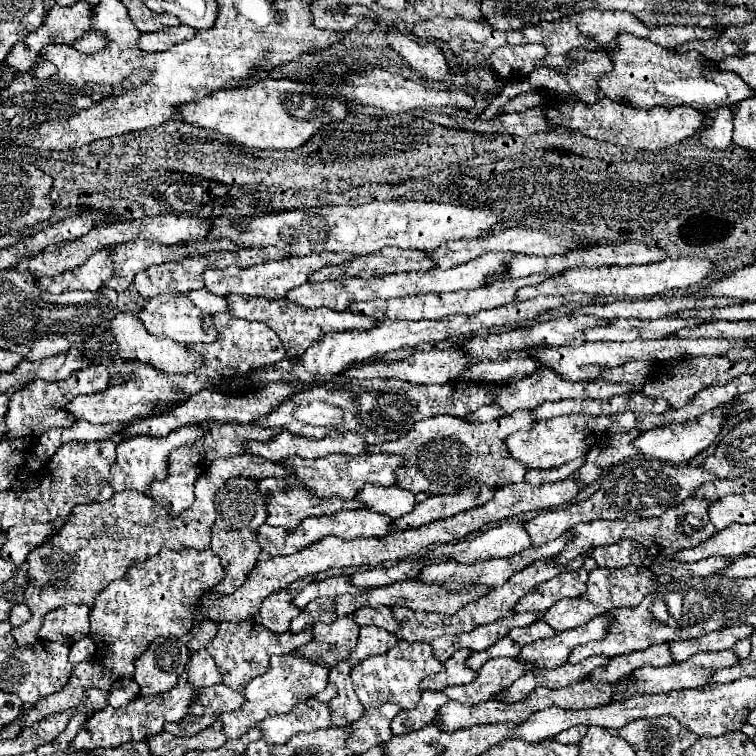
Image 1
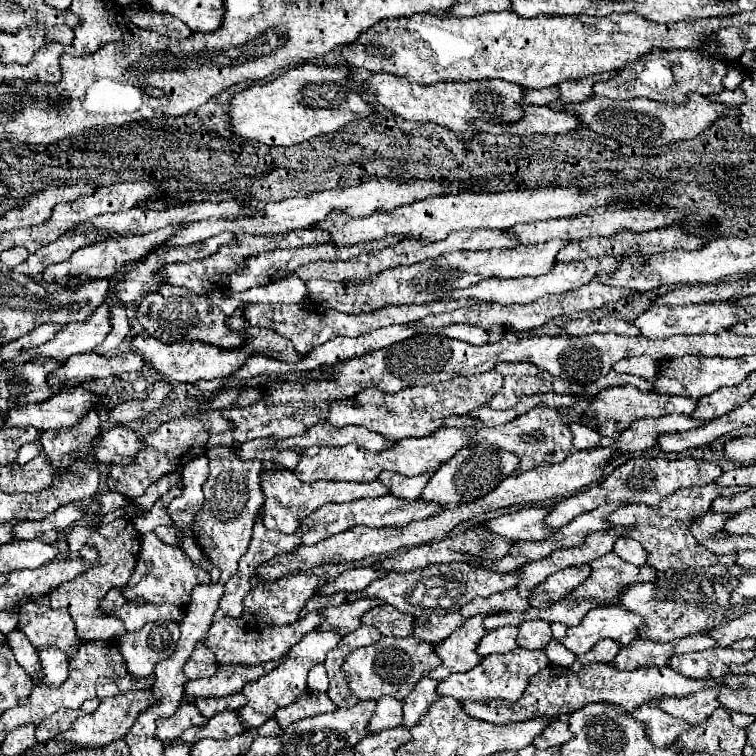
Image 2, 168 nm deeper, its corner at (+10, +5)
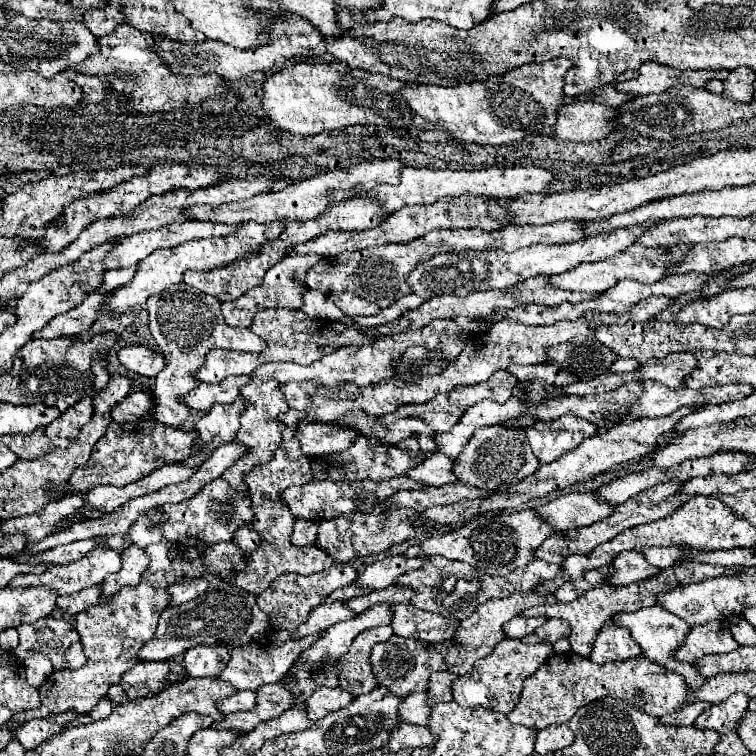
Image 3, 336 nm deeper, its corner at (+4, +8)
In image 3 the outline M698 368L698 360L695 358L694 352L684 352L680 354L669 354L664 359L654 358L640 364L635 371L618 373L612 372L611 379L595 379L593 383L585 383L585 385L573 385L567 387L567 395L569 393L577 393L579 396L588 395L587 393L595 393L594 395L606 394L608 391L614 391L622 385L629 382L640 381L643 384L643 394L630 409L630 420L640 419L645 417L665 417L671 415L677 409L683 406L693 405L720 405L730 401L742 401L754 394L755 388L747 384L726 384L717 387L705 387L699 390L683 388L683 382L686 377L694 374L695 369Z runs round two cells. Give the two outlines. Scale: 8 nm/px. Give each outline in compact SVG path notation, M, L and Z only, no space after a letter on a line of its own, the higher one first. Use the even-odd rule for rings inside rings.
M684 352L680 354L669 354L664 359L654 358L640 364L635 371L618 373L612 372L611 379L595 379L593 383L585 385L573 385L567 387L569 393L577 393L579 396L595 393L594 395L606 394L608 391L614 391L622 385L635 381L656 381L666 385L669 389L682 389L686 377L694 374L698 368L698 360L694 352Z
M642 381L643 394L630 409L630 420L645 417L665 417L683 406L720 405L730 401L742 401L754 394L755 388L747 384L726 384L705 387L699 390L689 388L669 389L656 381Z

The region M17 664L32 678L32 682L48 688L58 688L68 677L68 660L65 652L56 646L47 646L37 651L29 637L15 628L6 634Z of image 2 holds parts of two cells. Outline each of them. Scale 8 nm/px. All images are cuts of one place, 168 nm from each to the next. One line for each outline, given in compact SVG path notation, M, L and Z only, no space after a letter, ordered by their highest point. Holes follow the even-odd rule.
M15 628L6 634L7 643L11 648L17 664L27 672L32 679L41 677L41 666L38 658L38 651L33 647L29 637L22 630Z
M47 646L38 651L41 666L41 677L32 679L36 685L58 688L68 677L68 660L65 652L56 646Z

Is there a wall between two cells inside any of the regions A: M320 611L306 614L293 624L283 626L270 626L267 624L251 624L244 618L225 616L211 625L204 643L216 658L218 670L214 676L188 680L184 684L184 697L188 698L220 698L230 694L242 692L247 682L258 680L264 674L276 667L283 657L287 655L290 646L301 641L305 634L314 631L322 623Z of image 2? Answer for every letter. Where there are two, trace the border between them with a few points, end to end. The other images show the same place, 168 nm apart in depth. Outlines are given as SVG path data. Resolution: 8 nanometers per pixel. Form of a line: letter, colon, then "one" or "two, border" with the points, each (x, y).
A: two, border (282, 658), (279, 657), (276, 660), (253, 665), (218, 665)

